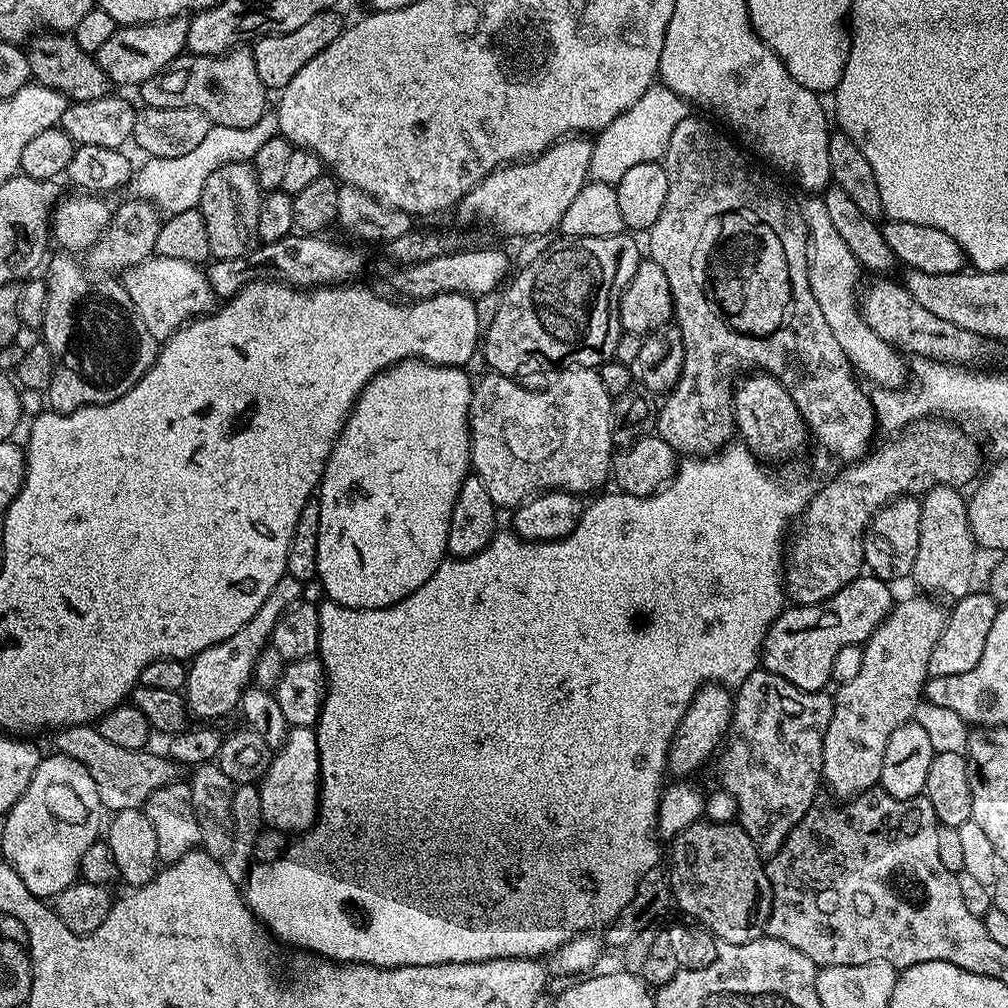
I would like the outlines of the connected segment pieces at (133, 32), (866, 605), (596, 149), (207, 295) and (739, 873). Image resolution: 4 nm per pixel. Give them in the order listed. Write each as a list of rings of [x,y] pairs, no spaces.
[[[183,15],[172,16],[149,24],[126,24],[117,27],[109,40],[94,53],[98,66],[107,74],[109,81],[116,84],[139,86],[146,78],[154,78],[158,70],[165,68],[174,58],[185,55],[188,43],[186,30],[188,20]]]
[[[861,574],[832,595],[830,606],[796,604],[785,607],[770,629],[770,671],[794,682],[794,686],[802,690],[818,692],[827,689],[832,680],[834,654],[846,644],[863,645],[873,627],[888,616],[894,603],[889,588],[889,581]]]
[[[653,86],[646,90],[632,106],[627,108],[610,126],[606,126],[595,137],[592,145],[592,157],[588,174],[591,179],[601,180],[604,184],[615,186],[634,166],[642,162],[651,164],[663,161],[666,146],[670,146],[670,134],[674,134],[674,126],[682,122],[690,114],[690,105],[674,90],[663,86]]]
[[[153,254],[148,260],[124,270],[122,283],[126,294],[130,294],[130,302],[134,302],[134,310],[138,310],[138,318],[146,322],[146,330],[154,334],[157,342],[167,340],[177,328],[181,328],[183,324],[197,316],[213,311],[218,304],[218,297],[210,286],[207,271],[201,265],[184,262],[182,258],[166,258]]]
[[[701,818],[694,821],[686,830],[682,830],[671,841],[672,865],[667,865],[668,885],[672,887],[675,907],[680,907],[688,916],[693,916],[701,929],[707,930],[717,941],[726,944],[741,944],[753,939],[754,932],[748,927],[752,924],[752,915],[761,904],[764,910],[772,907],[772,898],[768,891],[768,874],[756,844],[746,834],[739,823],[719,824],[716,820]]]

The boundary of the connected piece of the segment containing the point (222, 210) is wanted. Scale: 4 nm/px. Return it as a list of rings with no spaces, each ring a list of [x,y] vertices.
[[[234,160],[229,164],[220,164],[206,186],[202,186],[198,205],[202,218],[206,222],[206,238],[210,238],[210,250],[217,260],[242,258],[250,255],[261,243],[258,234],[258,210],[262,189],[256,181],[256,172],[251,163]]]

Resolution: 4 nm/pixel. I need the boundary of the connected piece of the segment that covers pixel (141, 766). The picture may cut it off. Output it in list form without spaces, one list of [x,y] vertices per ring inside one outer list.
[[[91,723],[64,726],[55,734],[56,744],[61,753],[80,760],[98,786],[101,805],[117,812],[123,808],[138,808],[158,790],[158,786],[169,783],[168,760],[156,752],[148,752],[147,747],[127,748],[110,742],[102,736],[99,727]]]

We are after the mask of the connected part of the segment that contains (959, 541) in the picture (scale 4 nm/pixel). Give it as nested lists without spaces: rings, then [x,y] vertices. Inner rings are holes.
[[[936,484],[920,500],[918,550],[910,565],[910,573],[920,587],[917,589],[936,598],[949,596],[949,601],[952,602],[962,599],[974,588],[972,567],[976,564],[976,552],[978,553],[978,541],[972,535],[972,524],[968,521],[968,500],[965,493],[948,484]]]

